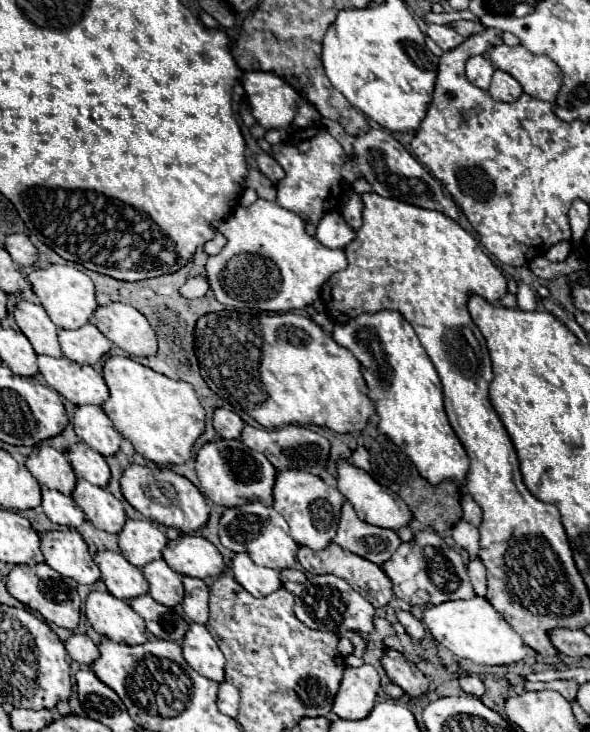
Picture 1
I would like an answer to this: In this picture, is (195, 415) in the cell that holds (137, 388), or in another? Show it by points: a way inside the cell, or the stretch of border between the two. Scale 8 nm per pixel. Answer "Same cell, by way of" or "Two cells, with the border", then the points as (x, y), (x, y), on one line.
Same cell, by way of (157, 409), (184, 410)

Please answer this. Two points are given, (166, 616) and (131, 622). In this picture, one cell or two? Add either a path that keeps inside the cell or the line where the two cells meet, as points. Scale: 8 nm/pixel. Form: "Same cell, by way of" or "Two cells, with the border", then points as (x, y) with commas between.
Two cells, with the border (128, 602), (128, 604), (130, 604), (130, 606), (145, 620), (148, 632), (151, 634), (151, 637)

